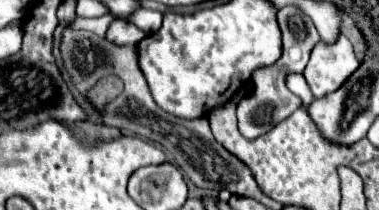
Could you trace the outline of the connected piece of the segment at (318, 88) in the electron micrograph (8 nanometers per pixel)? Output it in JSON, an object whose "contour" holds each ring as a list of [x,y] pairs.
{"contour":[[[342,36],[334,46],[322,46],[322,42],[314,46],[310,62],[304,70],[304,78],[314,98],[322,98],[336,92],[354,74],[354,70],[358,70],[358,66],[360,62],[350,40]]]}

